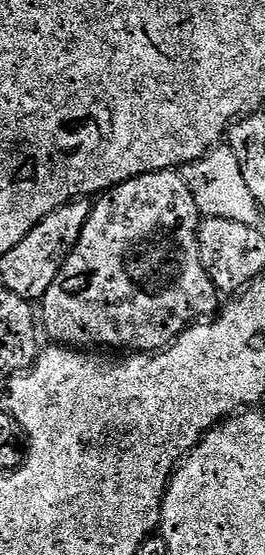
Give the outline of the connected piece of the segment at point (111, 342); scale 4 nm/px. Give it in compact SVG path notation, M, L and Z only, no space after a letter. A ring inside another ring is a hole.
M180 171L148 172L102 192L90 207L87 226L63 262L59 278L39 301L39 324L57 346L78 350L124 350L152 354L169 347L185 329L218 311L219 291L203 268L197 231L203 217Z

